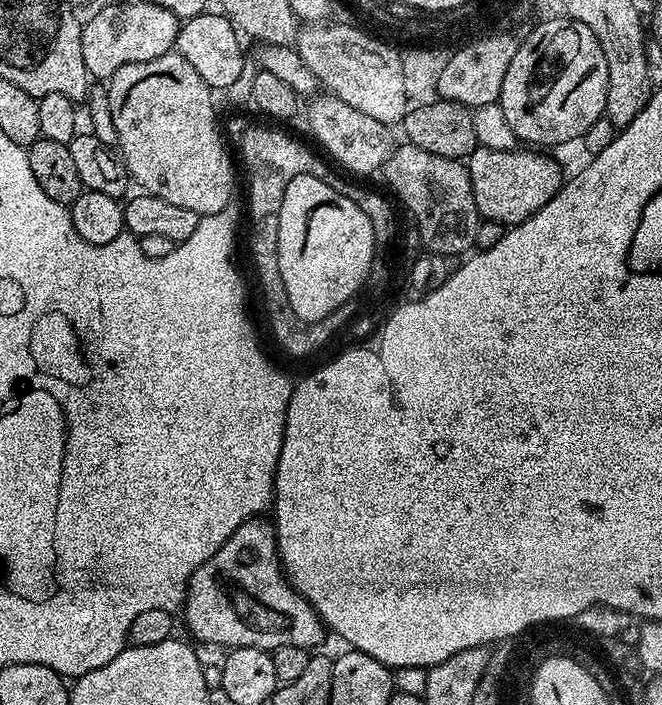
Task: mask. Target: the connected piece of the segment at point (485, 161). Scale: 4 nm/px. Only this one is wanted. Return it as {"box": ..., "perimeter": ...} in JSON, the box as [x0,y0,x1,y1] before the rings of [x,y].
{"box":[466,146,566,226],"perimeter":[[[477,146],[471,156],[467,157],[466,167],[470,174],[470,186],[474,190],[474,202],[480,211],[481,217],[486,220],[496,220],[505,226],[515,226],[530,218],[542,206],[546,206],[555,198],[566,179],[565,173],[560,173],[560,168],[548,156],[543,156],[540,150],[524,150],[519,152],[519,147],[508,149],[490,149]]]}

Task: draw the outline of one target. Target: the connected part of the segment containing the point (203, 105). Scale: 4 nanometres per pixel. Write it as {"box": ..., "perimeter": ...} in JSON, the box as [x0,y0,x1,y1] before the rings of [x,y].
{"box":[106,51,236,216],"perimeter":[[[178,51],[167,52],[158,58],[150,58],[146,62],[130,62],[122,65],[121,68],[107,81],[106,87],[109,94],[110,114],[113,116],[114,128],[117,130],[117,142],[115,147],[118,149],[118,155],[128,168],[129,177],[141,184],[143,191],[149,196],[157,196],[166,202],[171,202],[173,206],[182,206],[185,210],[194,210],[194,214],[209,216],[218,214],[226,205],[233,203],[232,191],[236,188],[236,168],[232,165],[232,156],[228,153],[228,148],[224,145],[224,140],[220,137],[220,124],[216,121],[216,104],[212,101],[214,96],[213,89],[208,87],[202,78],[198,78],[198,70],[182,58]]]}

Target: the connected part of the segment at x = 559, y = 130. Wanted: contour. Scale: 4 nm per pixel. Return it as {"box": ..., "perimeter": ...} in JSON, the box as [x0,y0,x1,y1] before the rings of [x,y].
{"box":[498,18,607,146],"perimeter":[[[548,18],[545,24],[538,25],[528,37],[520,40],[520,49],[514,54],[514,62],[510,62],[510,70],[506,70],[506,82],[502,82],[498,103],[517,141],[525,140],[528,146],[568,144],[586,135],[602,120],[607,89],[606,54],[590,26],[582,26],[582,22],[577,20]]]}

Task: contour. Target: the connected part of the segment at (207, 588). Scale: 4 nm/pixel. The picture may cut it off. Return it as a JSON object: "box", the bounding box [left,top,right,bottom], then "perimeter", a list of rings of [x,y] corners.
{"box":[183,518,326,650],"perimeter":[[[253,518],[242,522],[242,526],[238,526],[238,530],[234,530],[234,534],[230,534],[230,538],[226,538],[224,545],[192,575],[188,583],[188,592],[184,595],[183,612],[184,624],[192,631],[193,638],[191,637],[191,639],[193,641],[201,640],[204,644],[217,644],[218,647],[224,648],[223,650],[234,648],[262,648],[271,650],[278,646],[302,646],[303,648],[312,650],[315,649],[315,644],[322,643],[324,636],[326,637],[326,629],[320,615],[312,609],[307,598],[292,587],[288,577],[284,575],[284,566],[280,562],[280,551],[278,550],[278,542],[276,541],[276,529],[269,521],[267,524],[264,518]]]}

